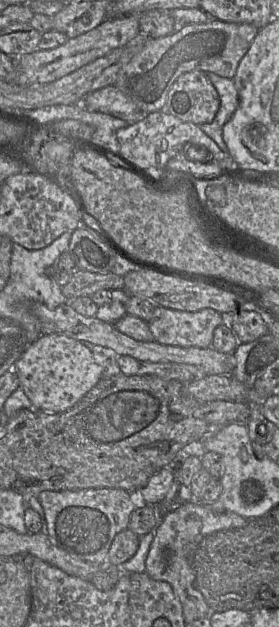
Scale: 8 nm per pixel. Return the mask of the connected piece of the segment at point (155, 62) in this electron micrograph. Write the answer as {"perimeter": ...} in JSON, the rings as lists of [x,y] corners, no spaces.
{"perimeter":[[[219,19],[180,26],[168,36],[149,38],[142,50],[120,70],[114,85],[144,112],[164,110],[171,86],[186,72],[201,70],[234,79],[241,59],[259,30],[249,23]]]}

